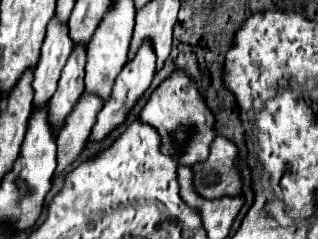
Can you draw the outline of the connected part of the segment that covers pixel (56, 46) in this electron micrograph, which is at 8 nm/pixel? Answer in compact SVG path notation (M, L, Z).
M53 16L51 24L47 24L47 36L43 40L41 58L35 68L33 104L45 104L55 94L61 68L65 66L71 48L73 44L71 36L67 36L67 24L59 24L59 20L55 20Z

